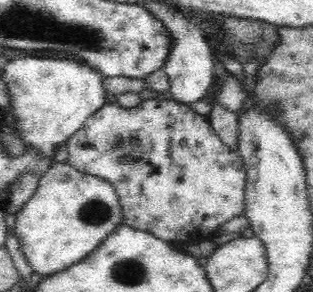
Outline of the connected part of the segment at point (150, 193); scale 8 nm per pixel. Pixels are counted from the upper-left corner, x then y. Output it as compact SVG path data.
M147 99L140 101L140 104L134 108L124 108L118 103L106 103L102 108L98 109L98 112L94 112L94 114L86 120L86 123L82 125L82 128L79 128L78 132L75 132L66 140L65 144L68 149L66 162L86 174L99 176L107 180L114 187L122 207L123 224L150 233L159 239L166 241L177 240L180 242L191 240L193 243L206 238L210 239L214 233L219 231L222 224L232 218L236 218L236 216L244 215L247 180L244 161L239 155L239 151L234 151L234 149L228 147L220 136L216 135L216 131L212 128L208 118L194 112L194 109L192 109L190 105L180 104L174 99Z

